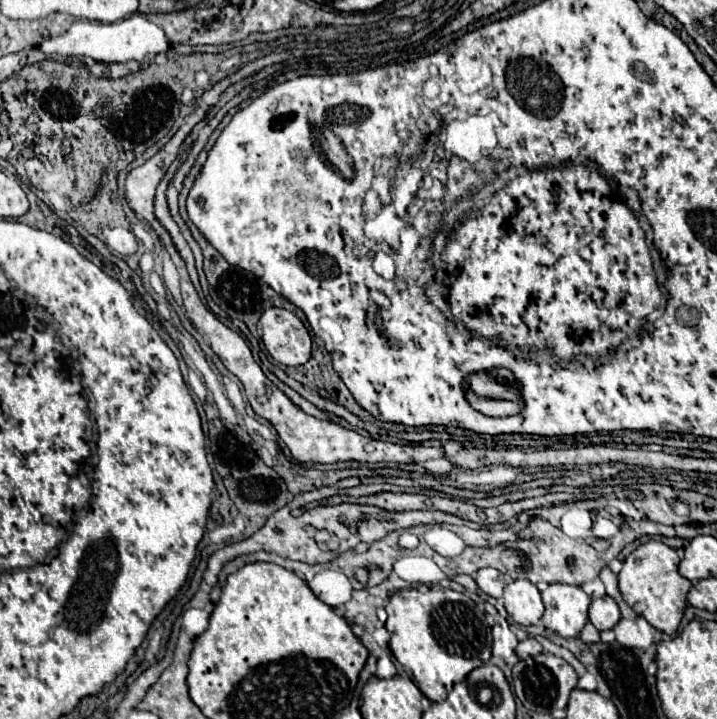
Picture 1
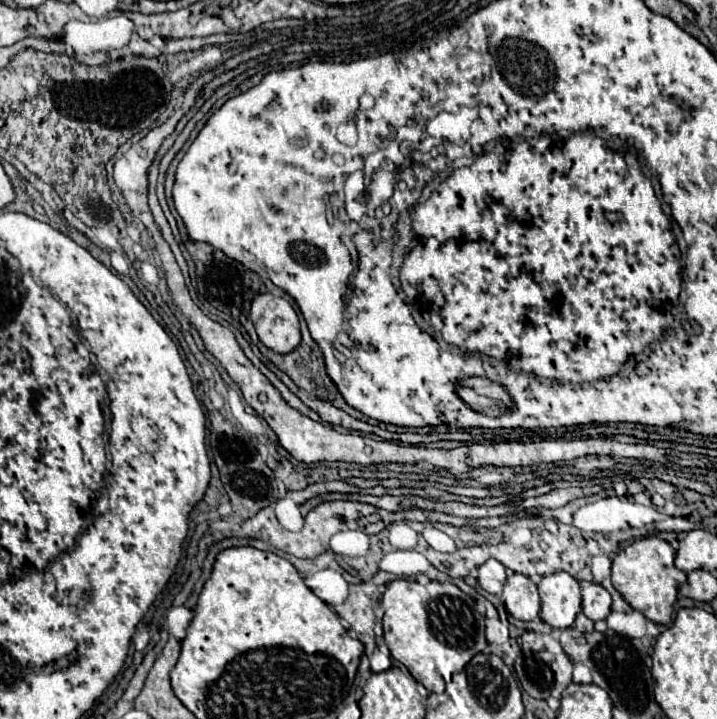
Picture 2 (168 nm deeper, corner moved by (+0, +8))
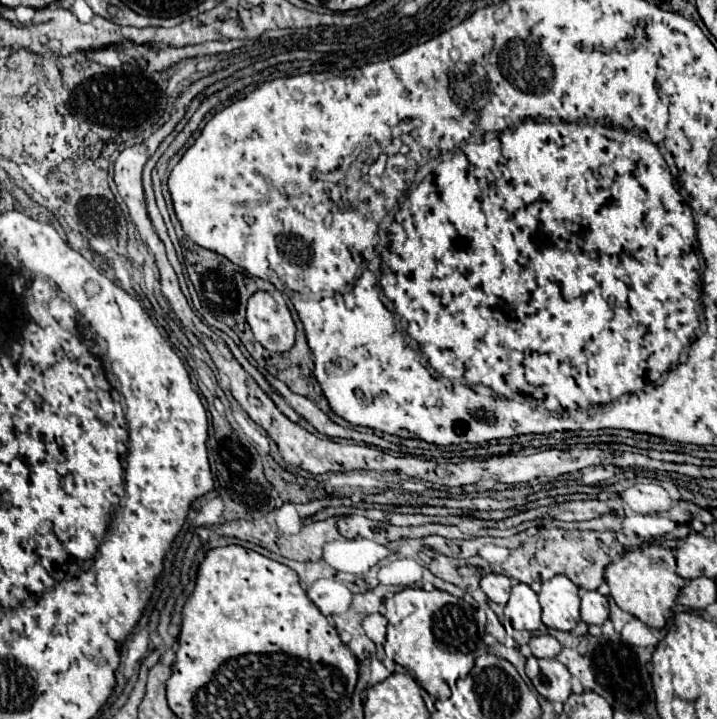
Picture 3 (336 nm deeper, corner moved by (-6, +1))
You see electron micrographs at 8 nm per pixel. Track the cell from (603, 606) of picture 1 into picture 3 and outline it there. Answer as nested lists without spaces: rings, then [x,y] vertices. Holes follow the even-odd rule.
[[[582,591],[580,599],[582,599],[580,615],[584,623],[602,625],[608,619],[610,609],[608,609],[608,599],[604,595],[600,595],[598,591]]]

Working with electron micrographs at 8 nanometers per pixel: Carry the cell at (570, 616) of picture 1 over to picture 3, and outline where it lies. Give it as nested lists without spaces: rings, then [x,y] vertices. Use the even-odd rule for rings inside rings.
[[[556,575],[550,581],[542,583],[542,591],[538,593],[540,605],[542,605],[542,623],[550,629],[558,631],[572,631],[576,623],[580,621],[580,595],[578,587],[566,577],[566,575]]]

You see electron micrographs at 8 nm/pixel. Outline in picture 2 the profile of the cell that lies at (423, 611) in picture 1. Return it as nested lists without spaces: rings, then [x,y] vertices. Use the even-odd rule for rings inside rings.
[[[422,578],[419,581],[394,580],[388,584],[380,604],[384,608],[384,640],[390,654],[402,662],[428,692],[432,692],[432,678],[448,678],[460,672],[476,654],[488,646],[484,636],[484,614],[476,610],[474,598],[464,594],[452,582],[422,581]]]

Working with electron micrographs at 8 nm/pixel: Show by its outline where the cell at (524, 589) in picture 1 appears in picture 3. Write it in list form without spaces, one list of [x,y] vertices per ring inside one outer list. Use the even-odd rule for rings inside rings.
[[[516,583],[512,587],[510,599],[504,605],[504,615],[512,621],[514,629],[538,631],[542,627],[538,595],[528,585],[522,583]]]

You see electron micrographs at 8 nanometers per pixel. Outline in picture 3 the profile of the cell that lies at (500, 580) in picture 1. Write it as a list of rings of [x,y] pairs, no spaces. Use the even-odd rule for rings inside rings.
[[[490,573],[486,577],[480,579],[480,587],[486,593],[486,597],[498,605],[506,605],[510,589],[512,589],[512,581],[506,575],[498,575],[498,573]]]

